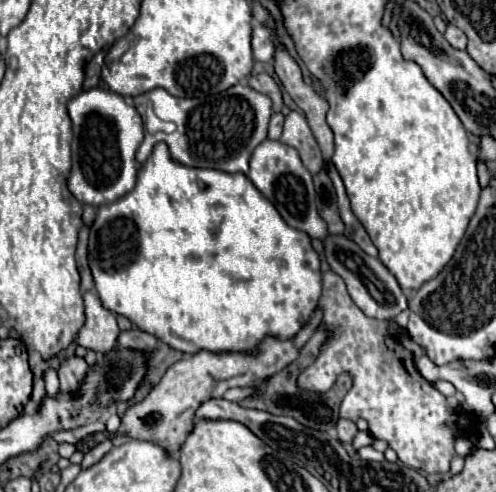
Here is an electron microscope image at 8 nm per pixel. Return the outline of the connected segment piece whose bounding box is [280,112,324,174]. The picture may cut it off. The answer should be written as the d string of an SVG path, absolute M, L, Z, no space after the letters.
M290 112L284 122L284 132L280 138L282 144L292 146L300 152L304 166L310 170L310 174L318 174L324 168L324 160L320 154L320 148L312 136L312 130L306 122L306 118L298 112Z

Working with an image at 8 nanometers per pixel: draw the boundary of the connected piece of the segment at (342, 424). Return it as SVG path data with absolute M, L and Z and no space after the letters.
M344 418L338 420L336 430L338 430L338 438L340 438L340 442L352 442L354 436L356 436L356 432L358 432L356 424L354 424L352 420L344 420Z

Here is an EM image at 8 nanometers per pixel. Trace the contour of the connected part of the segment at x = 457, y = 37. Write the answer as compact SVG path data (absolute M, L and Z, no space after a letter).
M448 24L446 32L444 32L444 38L454 46L454 48L460 48L460 50L466 50L466 34L462 30L458 30L456 26Z

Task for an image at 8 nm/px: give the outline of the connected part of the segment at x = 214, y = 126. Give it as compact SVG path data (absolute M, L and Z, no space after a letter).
M234 84L222 94L216 94L208 100L198 98L176 98L162 88L146 92L142 98L136 98L136 110L142 112L142 102L150 100L154 110L164 120L176 122L176 132L172 134L146 134L138 152L136 160L140 164L146 162L156 142L166 142L170 154L176 162L196 168L214 168L222 172L244 172L248 170L248 160L254 148L266 140L268 134L268 120L272 114L272 102L266 94L250 90L250 86Z

